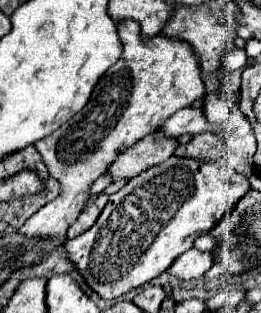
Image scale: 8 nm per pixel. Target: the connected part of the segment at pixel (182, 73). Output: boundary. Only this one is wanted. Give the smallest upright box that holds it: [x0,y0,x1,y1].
[19,20,205,238]

